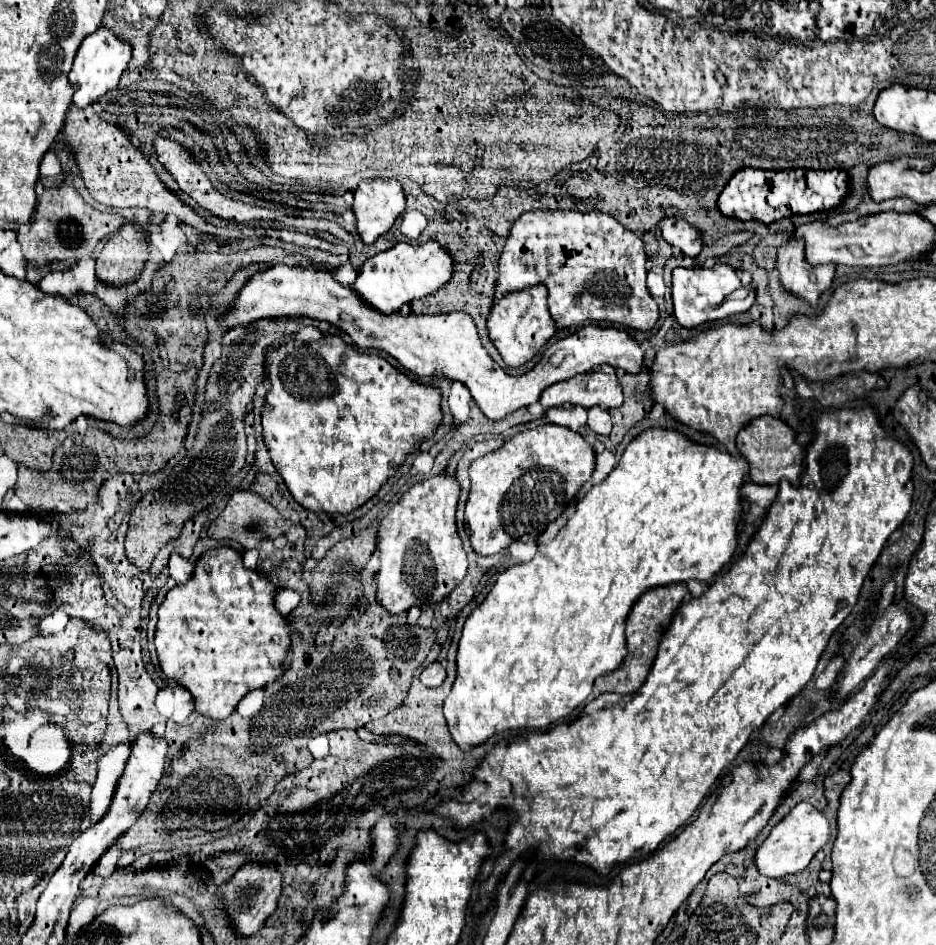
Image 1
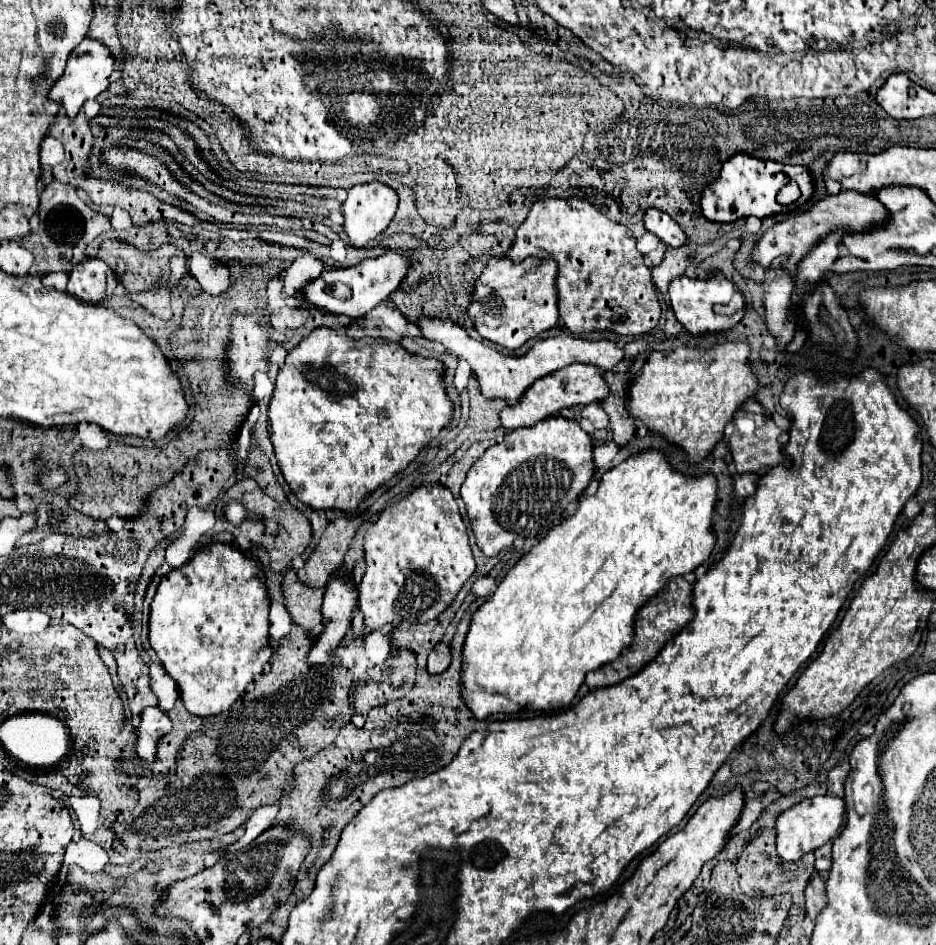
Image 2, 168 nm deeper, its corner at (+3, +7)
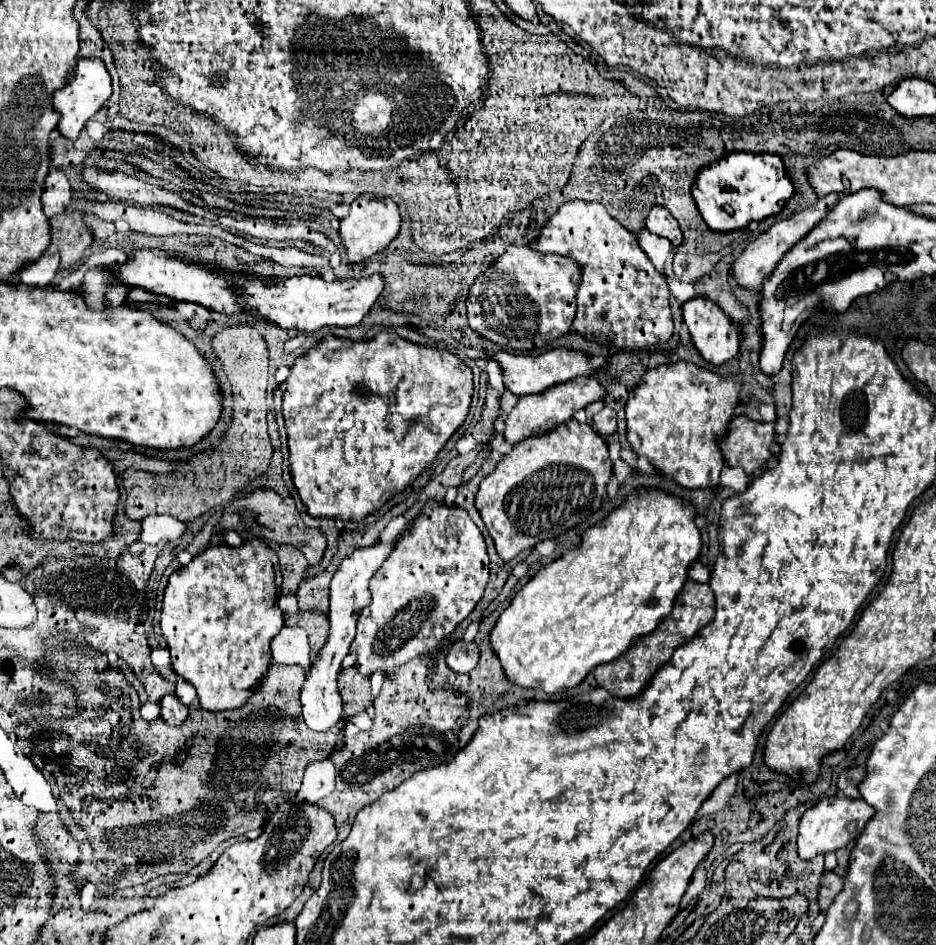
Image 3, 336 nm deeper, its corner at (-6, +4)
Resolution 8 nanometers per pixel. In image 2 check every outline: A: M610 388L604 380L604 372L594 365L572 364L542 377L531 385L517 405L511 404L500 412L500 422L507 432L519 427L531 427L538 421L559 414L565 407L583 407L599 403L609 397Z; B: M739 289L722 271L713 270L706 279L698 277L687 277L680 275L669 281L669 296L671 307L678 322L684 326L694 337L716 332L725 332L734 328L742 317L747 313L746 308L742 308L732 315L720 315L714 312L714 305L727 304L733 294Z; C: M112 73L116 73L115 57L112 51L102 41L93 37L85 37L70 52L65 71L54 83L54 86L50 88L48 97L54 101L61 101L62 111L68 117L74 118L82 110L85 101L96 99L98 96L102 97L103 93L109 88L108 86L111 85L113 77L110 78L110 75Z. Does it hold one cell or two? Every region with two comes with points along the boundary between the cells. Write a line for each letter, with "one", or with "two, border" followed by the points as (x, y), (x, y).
A: one
B: one
C: one

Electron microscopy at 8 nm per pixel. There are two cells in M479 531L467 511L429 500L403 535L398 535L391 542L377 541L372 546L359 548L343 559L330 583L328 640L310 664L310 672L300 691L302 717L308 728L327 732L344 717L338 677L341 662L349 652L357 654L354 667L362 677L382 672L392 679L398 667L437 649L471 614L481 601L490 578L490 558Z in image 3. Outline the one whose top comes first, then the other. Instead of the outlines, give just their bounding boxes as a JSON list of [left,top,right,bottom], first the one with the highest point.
[[349,500,490,679],[300,535,402,732]]

